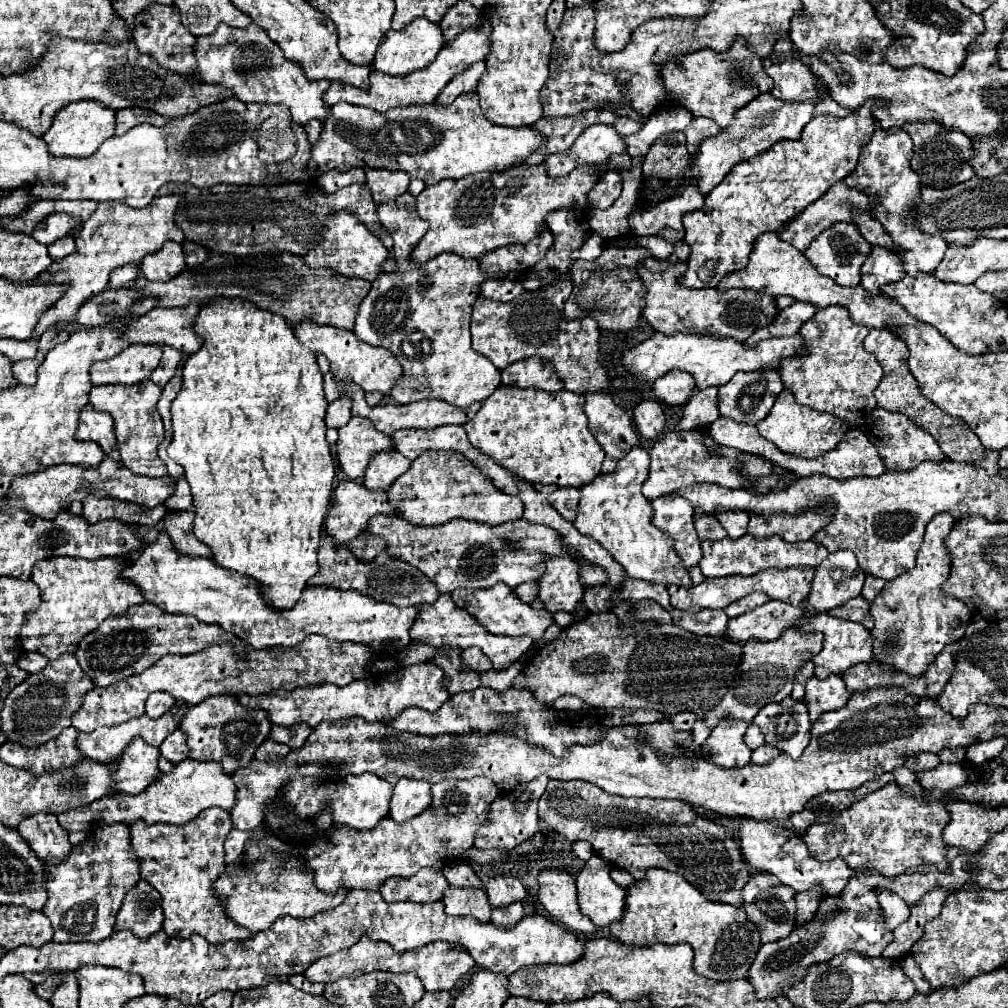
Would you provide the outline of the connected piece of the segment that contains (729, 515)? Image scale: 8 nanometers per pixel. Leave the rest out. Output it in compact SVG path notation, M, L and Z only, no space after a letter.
M718 507L716 519L722 523L722 527L728 531L728 535L734 539L746 535L748 531L748 513L742 509L722 509Z

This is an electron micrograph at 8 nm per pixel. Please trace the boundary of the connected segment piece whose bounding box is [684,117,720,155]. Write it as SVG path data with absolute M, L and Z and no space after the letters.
M702 117L692 119L690 125L684 129L686 139L688 139L688 153L694 155L694 151L698 151L700 141L706 139L706 137L716 135L718 131L720 131L720 127L712 119L702 119Z

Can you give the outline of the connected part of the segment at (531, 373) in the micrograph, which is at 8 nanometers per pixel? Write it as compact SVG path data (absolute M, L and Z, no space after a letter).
M528 357L516 363L510 363L502 371L502 383L518 389L542 389L542 391L562 391L564 383L556 375L554 365L542 357Z

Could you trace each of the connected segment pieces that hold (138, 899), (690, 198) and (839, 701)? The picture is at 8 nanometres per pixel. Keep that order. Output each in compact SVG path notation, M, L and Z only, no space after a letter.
M144 879L136 883L124 897L124 903L116 915L114 931L130 929L140 939L146 939L162 929L162 907L160 895Z
M690 185L690 187L686 187L684 195L680 195L680 197L662 201L662 203L658 203L656 207L652 207L648 211L632 211L628 221L630 221L630 227L636 235L658 235L662 229L682 229L682 215L688 213L688 211L700 209L702 203L704 203L704 197L700 197L698 189Z
M830 675L826 679L810 677L806 681L806 705L810 709L810 719L818 719L824 711L836 711L838 707L844 707L850 693L846 691L846 685L842 677Z

